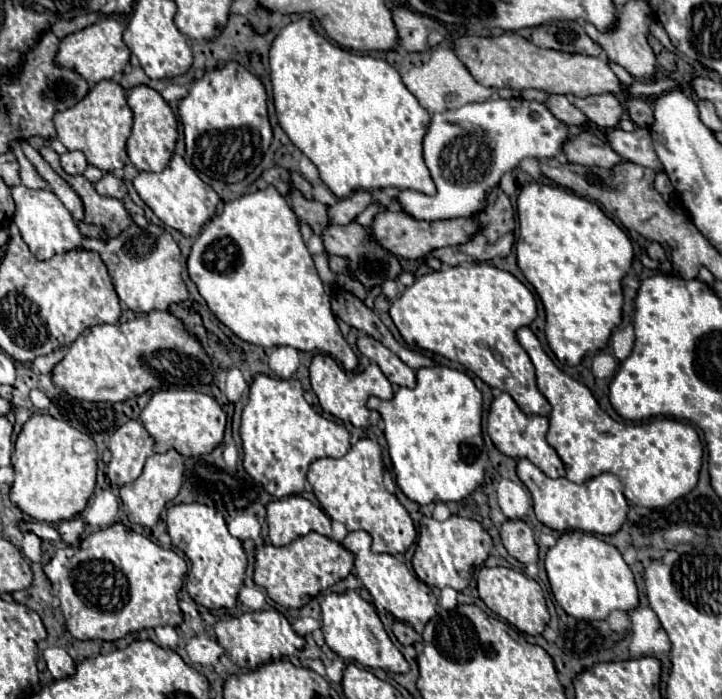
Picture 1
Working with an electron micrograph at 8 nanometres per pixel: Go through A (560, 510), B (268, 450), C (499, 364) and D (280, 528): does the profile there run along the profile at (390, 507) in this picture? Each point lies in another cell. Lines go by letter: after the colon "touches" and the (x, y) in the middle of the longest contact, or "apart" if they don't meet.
A: apart
B: touches (324, 457)
C: apart
D: touches (324, 511)

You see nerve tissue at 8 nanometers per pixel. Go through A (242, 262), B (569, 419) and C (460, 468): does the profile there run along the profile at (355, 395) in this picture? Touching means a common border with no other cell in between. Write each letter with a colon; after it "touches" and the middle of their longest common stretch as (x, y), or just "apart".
A: touches (336, 360)
B: apart
C: touches (378, 398)

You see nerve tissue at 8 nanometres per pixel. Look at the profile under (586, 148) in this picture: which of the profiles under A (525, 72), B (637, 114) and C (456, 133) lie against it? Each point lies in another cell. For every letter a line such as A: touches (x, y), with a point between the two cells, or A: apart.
A: apart
B: apart
C: touches (565, 144)

